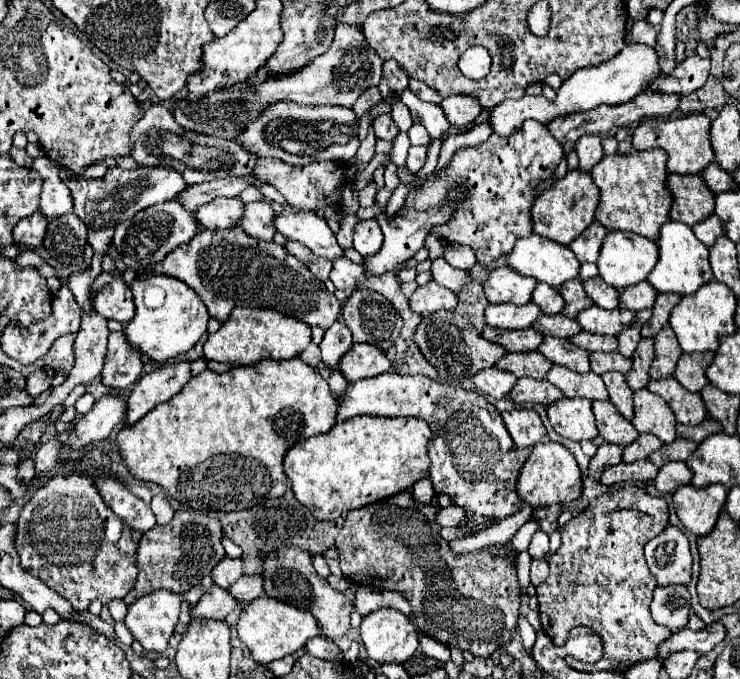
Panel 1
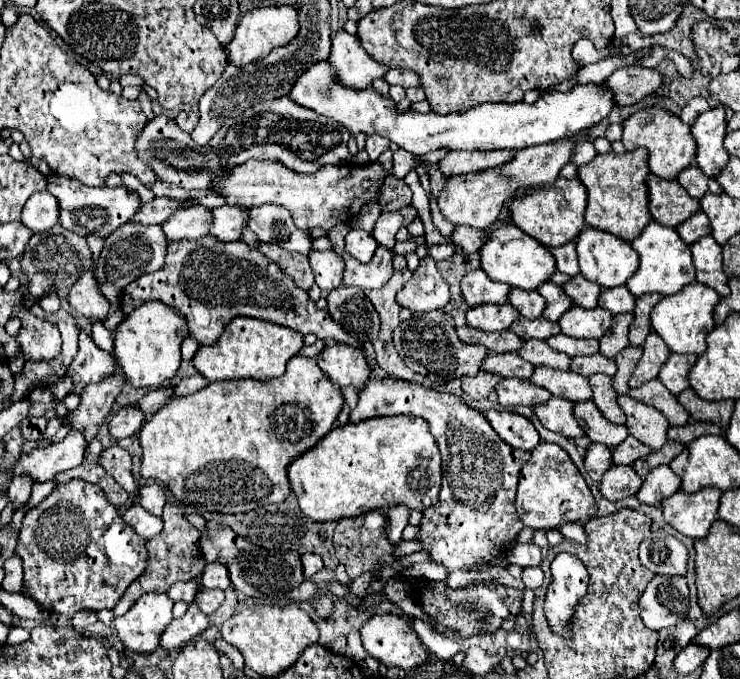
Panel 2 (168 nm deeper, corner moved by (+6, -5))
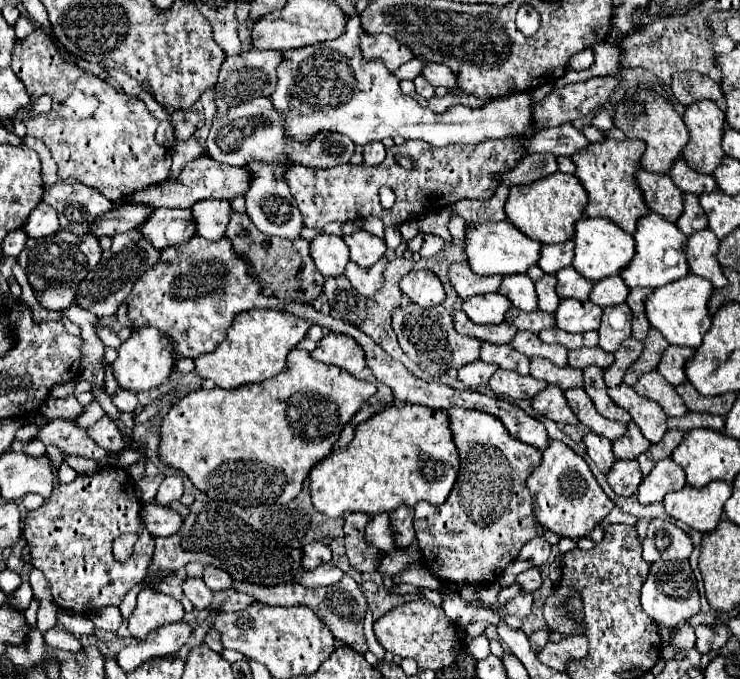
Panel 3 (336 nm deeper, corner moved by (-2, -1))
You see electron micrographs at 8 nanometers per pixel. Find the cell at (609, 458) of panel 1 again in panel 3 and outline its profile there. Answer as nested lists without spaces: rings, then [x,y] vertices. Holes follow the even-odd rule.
[[[587,433],[583,437],[583,443],[585,443],[585,449],[587,449],[587,455],[595,461],[599,471],[607,473],[615,463],[615,457],[613,457],[613,451],[611,451],[611,441],[607,441],[601,435]]]

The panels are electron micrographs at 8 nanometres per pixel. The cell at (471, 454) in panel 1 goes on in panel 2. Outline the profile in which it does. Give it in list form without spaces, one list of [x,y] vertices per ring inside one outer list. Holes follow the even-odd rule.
[[[373,377],[359,389],[359,401],[349,421],[385,415],[415,415],[425,419],[441,451],[441,495],[435,507],[423,511],[421,533],[417,535],[431,553],[431,559],[443,563],[447,571],[455,571],[473,563],[489,563],[493,555],[503,555],[523,527],[515,511],[515,491],[519,471],[531,453],[503,443],[485,415],[465,405],[461,397],[435,391],[417,381]]]

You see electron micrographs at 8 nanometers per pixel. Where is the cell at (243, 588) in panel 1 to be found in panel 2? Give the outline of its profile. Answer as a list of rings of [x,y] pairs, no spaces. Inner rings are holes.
[[[201,589],[201,591],[197,593],[197,605],[199,605],[199,609],[201,609],[205,615],[215,613],[215,611],[223,605],[223,601],[225,601],[225,595],[223,595],[223,591],[219,591],[219,589],[215,589],[215,591]]]

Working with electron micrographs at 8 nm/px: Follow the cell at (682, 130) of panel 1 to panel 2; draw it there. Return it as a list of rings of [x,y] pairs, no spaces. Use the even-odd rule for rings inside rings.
[[[659,107],[639,111],[623,123],[623,145],[627,151],[637,147],[649,149],[649,169],[653,175],[663,179],[675,179],[679,171],[687,169],[695,161],[695,139],[691,135],[691,127]]]

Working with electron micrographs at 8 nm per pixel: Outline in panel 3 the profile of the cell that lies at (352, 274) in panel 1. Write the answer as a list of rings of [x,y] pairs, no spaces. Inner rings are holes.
[[[319,233],[311,243],[309,243],[311,259],[315,261],[317,269],[325,277],[337,277],[345,271],[345,265],[349,261],[349,249],[345,241],[337,235],[327,235]]]

